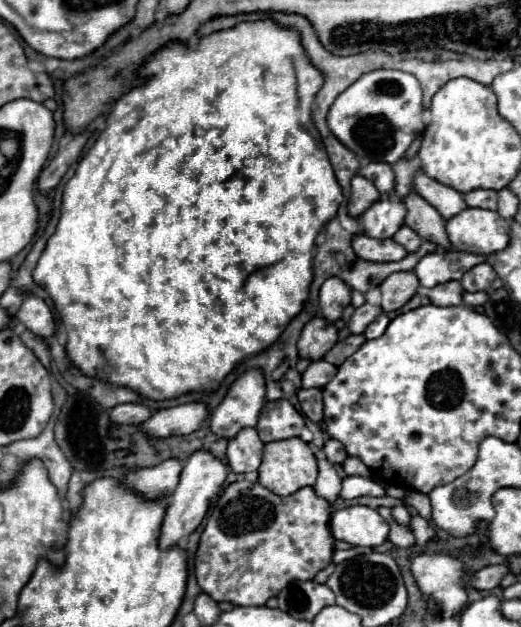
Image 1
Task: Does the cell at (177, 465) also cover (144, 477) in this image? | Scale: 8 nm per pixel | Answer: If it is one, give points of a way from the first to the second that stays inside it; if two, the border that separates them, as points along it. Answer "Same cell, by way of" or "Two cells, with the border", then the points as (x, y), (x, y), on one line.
Same cell, by way of (160, 472)

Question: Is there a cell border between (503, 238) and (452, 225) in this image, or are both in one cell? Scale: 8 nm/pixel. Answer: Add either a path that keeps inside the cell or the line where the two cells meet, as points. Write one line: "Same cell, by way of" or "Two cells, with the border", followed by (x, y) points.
Same cell, by way of (478, 235)

